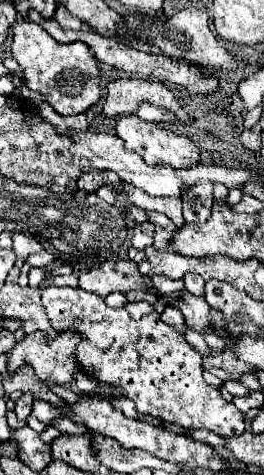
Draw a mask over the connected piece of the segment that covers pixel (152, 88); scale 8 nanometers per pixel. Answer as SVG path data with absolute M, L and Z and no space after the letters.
M117 79L107 85L105 105L101 109L101 119L117 119L123 115L131 115L139 109L141 103L151 103L171 111L177 119L177 125L189 125L187 111L179 105L175 95L161 83L145 81L145 79Z

